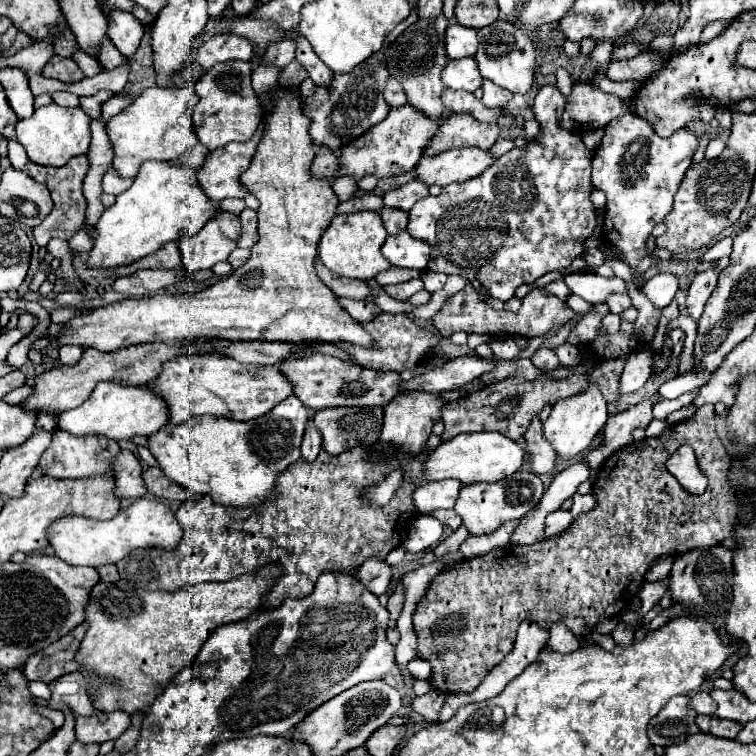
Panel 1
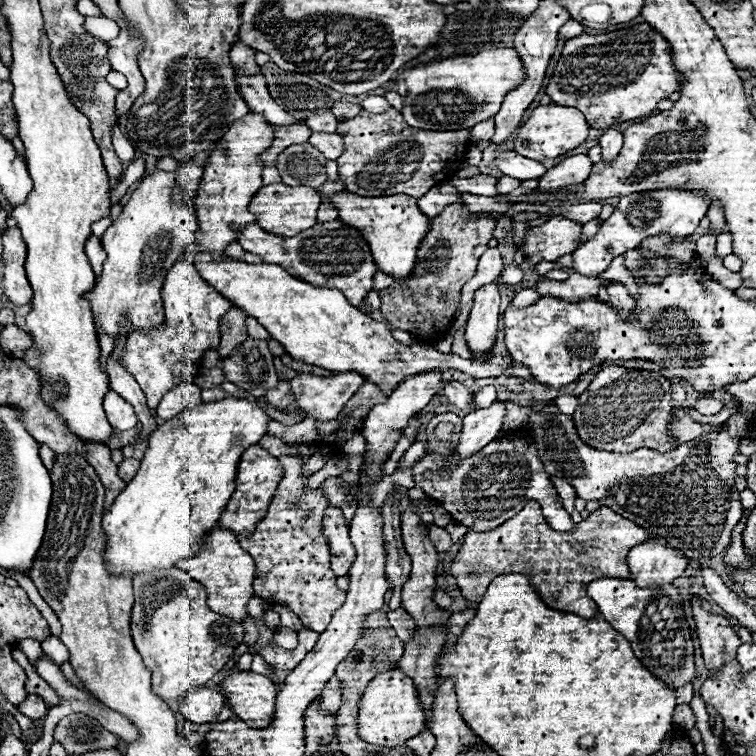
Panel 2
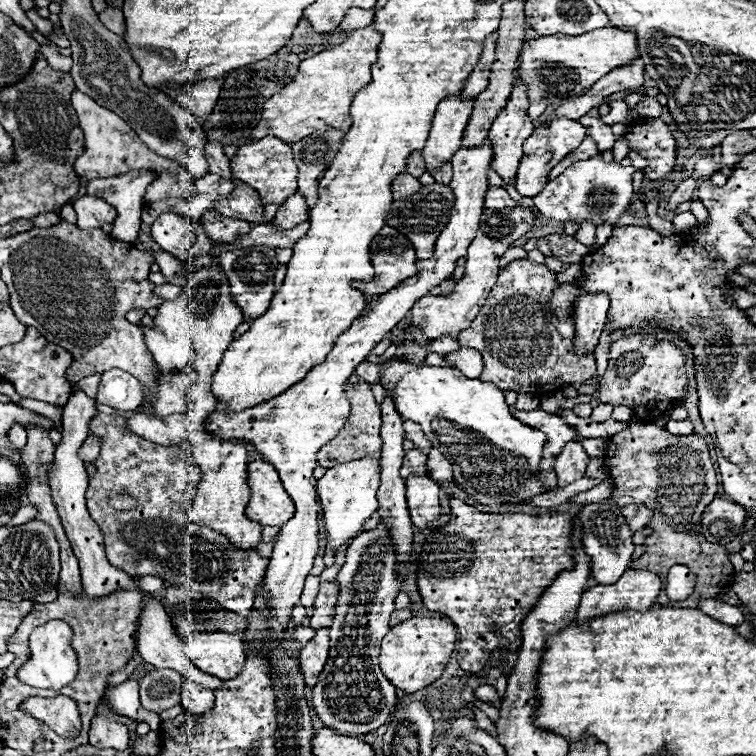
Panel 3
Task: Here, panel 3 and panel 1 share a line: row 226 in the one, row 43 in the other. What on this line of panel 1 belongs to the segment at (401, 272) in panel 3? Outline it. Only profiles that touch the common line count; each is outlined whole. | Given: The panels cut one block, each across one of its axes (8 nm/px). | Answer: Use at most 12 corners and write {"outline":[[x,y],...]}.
{"outline":[[416,20],[350,74],[300,94],[314,146],[342,146],[388,116],[382,56]]}

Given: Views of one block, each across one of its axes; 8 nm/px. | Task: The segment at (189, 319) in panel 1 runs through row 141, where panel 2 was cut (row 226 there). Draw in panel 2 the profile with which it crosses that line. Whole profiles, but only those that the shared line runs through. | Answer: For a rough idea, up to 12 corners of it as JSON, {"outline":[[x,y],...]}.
{"outline":[[262,186],[248,210],[262,230],[294,236],[316,224],[308,186]]}

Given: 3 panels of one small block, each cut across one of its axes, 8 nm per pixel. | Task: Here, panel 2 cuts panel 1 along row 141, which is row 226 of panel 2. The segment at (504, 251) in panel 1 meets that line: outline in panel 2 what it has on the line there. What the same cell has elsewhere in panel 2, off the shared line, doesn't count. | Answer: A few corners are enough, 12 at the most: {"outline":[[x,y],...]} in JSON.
{"outline":[[564,216],[526,230],[524,256],[536,266],[580,246],[582,224]]}

